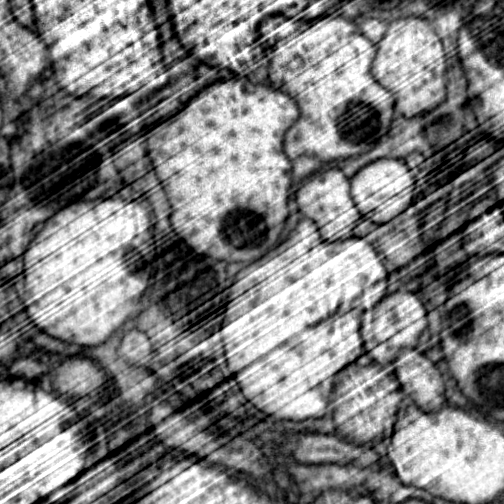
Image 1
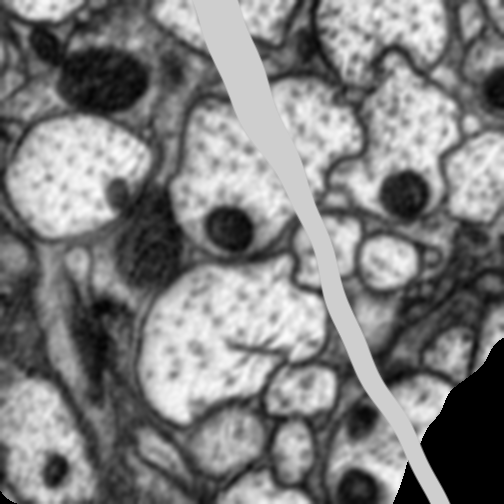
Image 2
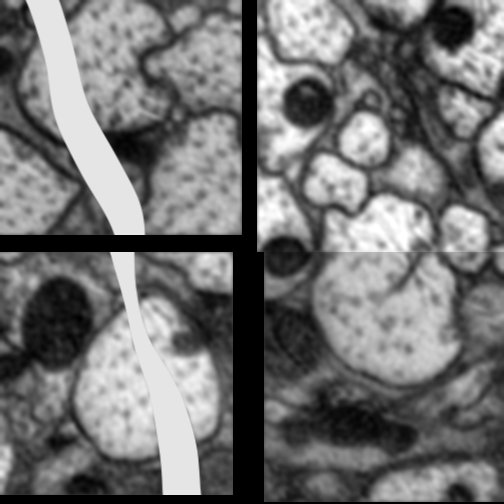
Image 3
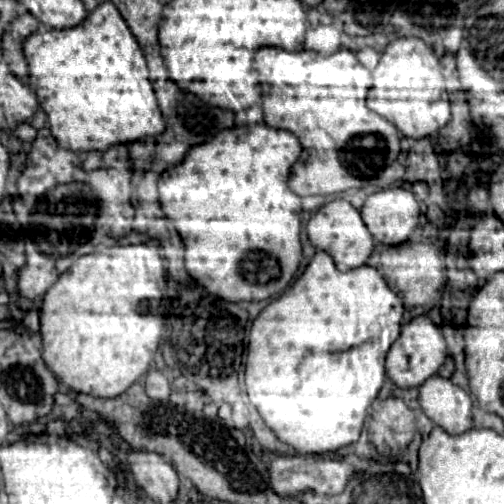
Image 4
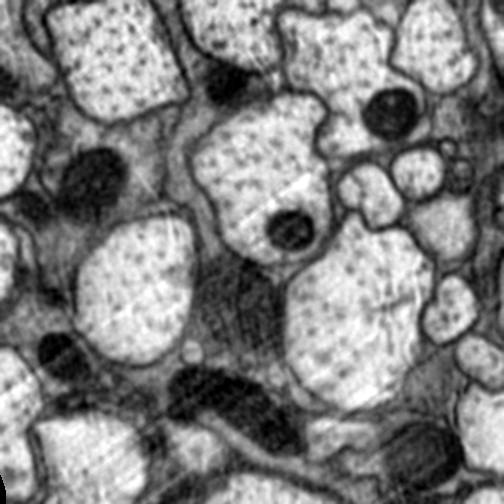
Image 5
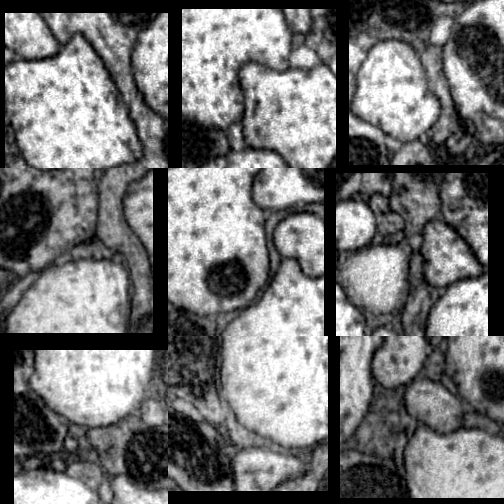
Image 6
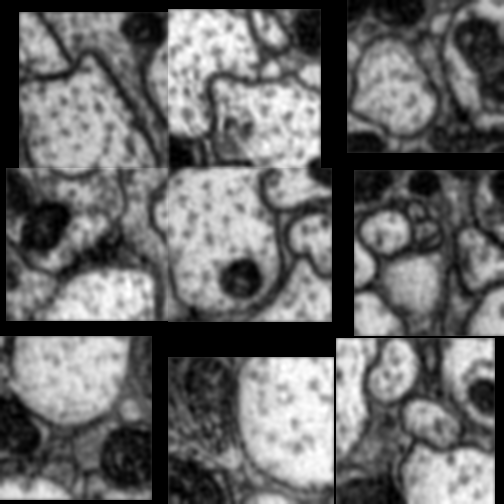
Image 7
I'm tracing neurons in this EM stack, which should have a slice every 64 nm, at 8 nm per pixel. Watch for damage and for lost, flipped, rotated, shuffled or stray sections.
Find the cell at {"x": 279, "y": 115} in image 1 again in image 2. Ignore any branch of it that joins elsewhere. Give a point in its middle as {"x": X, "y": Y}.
{"x": 247, "y": 160}

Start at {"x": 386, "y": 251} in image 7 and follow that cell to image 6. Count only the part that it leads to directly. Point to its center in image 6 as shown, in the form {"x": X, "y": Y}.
{"x": 349, "y": 226}

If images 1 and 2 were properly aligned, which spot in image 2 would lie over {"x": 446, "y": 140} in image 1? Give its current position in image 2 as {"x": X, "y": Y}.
{"x": 469, "y": 257}

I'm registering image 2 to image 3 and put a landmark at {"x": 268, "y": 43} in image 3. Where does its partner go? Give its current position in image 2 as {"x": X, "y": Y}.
{"x": 453, "y": 143}

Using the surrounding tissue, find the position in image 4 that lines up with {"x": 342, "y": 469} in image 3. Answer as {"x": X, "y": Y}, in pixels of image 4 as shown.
{"x": 182, "y": 474}

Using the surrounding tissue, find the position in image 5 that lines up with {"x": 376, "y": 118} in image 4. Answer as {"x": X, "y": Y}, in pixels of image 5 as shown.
{"x": 400, "y": 76}

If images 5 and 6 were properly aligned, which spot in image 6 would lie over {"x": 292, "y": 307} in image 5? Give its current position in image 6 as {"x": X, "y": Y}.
{"x": 229, "y": 342}

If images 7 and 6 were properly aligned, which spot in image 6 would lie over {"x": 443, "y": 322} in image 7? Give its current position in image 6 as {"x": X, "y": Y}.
{"x": 403, "y": 317}

